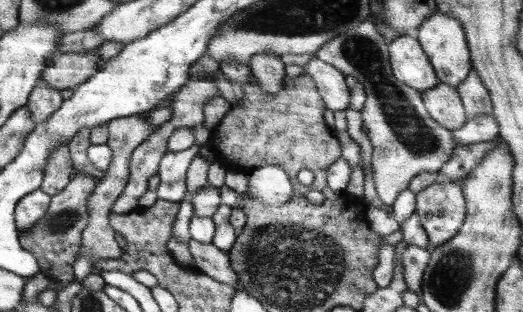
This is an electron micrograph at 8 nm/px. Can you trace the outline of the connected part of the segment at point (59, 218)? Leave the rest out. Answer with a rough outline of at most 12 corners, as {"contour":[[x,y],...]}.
{"contour":[[72,175],[37,225],[20,234],[38,272],[75,279],[97,179]]}

